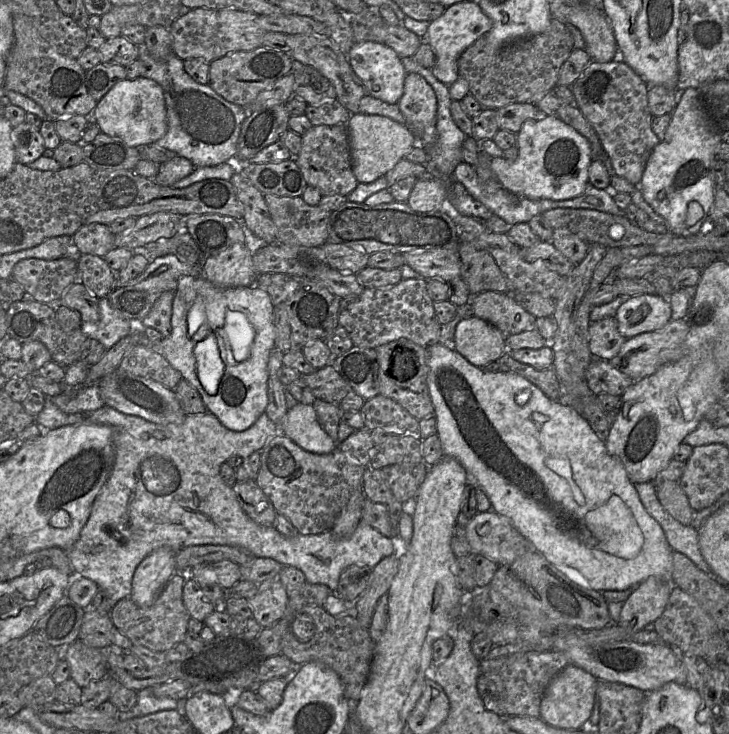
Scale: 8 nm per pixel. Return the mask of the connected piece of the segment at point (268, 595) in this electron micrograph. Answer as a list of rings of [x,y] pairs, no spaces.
[[[278,577],[258,584],[257,592],[248,599],[252,617],[264,629],[278,622],[286,612],[288,593]]]

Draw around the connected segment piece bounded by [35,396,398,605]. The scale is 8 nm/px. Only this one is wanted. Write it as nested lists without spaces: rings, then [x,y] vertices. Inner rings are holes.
[[[52,396],[45,397],[44,407],[41,410],[41,412],[36,416],[35,423],[38,424],[40,430],[44,429],[44,431],[50,431],[59,427],[81,423],[94,423],[107,425],[112,430],[112,440],[115,449],[115,461],[112,471],[106,483],[104,484],[102,490],[100,491],[100,493],[97,495],[93,502],[90,516],[86,524],[82,528],[78,540],[75,542],[75,544],[67,554],[73,566],[74,576],[80,578],[87,578],[94,581],[98,585],[99,589],[102,589],[107,593],[108,597],[112,601],[112,605],[115,605],[119,600],[123,598],[130,597],[132,591],[132,579],[137,566],[150,553],[163,546],[167,546],[176,552],[179,552],[180,550],[187,548],[189,546],[197,545],[230,545],[240,547],[254,557],[272,558],[277,562],[283,564],[284,566],[296,567],[304,573],[306,582],[311,584],[325,584],[332,590],[333,593],[335,593],[336,588],[338,586],[340,574],[348,566],[358,564],[366,565],[369,568],[373,569],[384,558],[392,555],[397,555],[396,554],[396,551],[398,550],[398,543],[396,542],[397,539],[391,539],[389,537],[384,536],[377,529],[373,528],[364,520],[360,521],[353,534],[348,538],[338,538],[331,531],[325,531],[323,533],[315,535],[297,534],[295,536],[286,537],[282,535],[280,532],[278,532],[278,530],[275,527],[266,527],[259,525],[256,522],[254,522],[249,516],[247,516],[247,514],[243,511],[233,488],[228,487],[223,482],[220,476],[220,467],[232,456],[248,458],[253,452],[260,451],[270,439],[281,433],[280,428],[272,420],[270,420],[265,413],[263,413],[256,420],[256,422],[247,430],[236,432],[224,427],[215,415],[207,411],[204,414],[186,415],[184,421],[180,424],[161,425],[149,422],[141,417],[121,413],[115,410],[114,408],[106,405],[89,413],[68,414],[59,409],[52,402],[51,397]]]

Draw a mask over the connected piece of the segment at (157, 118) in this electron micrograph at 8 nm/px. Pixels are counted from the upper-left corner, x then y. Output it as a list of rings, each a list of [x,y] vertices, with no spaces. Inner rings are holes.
[[[141,76],[136,79],[124,79],[115,84],[96,104],[90,115],[86,115],[89,120],[94,120],[100,131],[120,140],[128,146],[141,148],[151,145],[160,140],[167,132],[168,119],[165,95],[162,87],[153,79]]]

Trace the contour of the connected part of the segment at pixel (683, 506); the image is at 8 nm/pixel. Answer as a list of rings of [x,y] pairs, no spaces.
[[[663,481],[657,485],[656,489],[663,508],[681,524],[691,525],[697,511],[690,506],[679,481]]]

